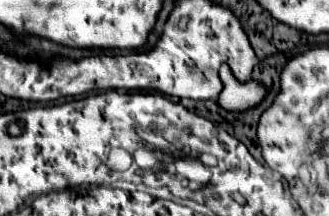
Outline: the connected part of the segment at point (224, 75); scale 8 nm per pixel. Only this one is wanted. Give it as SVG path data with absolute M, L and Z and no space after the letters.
M221 64L219 78L223 82L223 90L217 98L217 104L227 112L245 112L255 106L259 106L267 96L267 86L257 80L237 82L231 74L231 68L227 64Z

